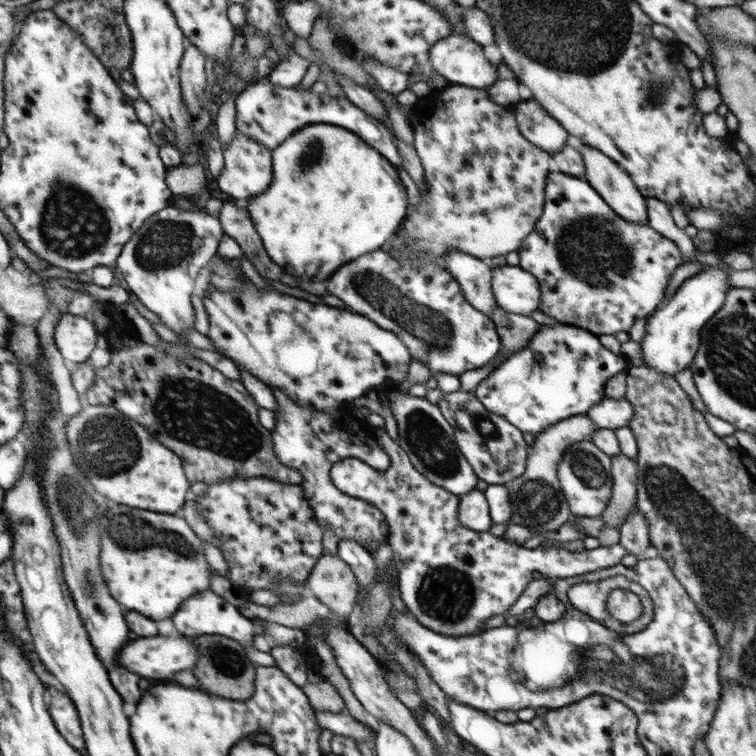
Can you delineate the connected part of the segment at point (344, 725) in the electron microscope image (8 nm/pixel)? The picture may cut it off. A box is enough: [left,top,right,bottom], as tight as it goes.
[314,709,376,743]

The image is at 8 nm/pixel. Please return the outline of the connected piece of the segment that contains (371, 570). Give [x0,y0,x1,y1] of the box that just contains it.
[337,539,377,587]

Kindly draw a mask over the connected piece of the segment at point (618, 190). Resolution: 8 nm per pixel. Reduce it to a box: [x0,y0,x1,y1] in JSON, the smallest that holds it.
[578,145,648,225]

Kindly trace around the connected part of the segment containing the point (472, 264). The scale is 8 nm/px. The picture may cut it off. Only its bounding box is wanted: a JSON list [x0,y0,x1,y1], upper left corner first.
[444,249,497,318]

